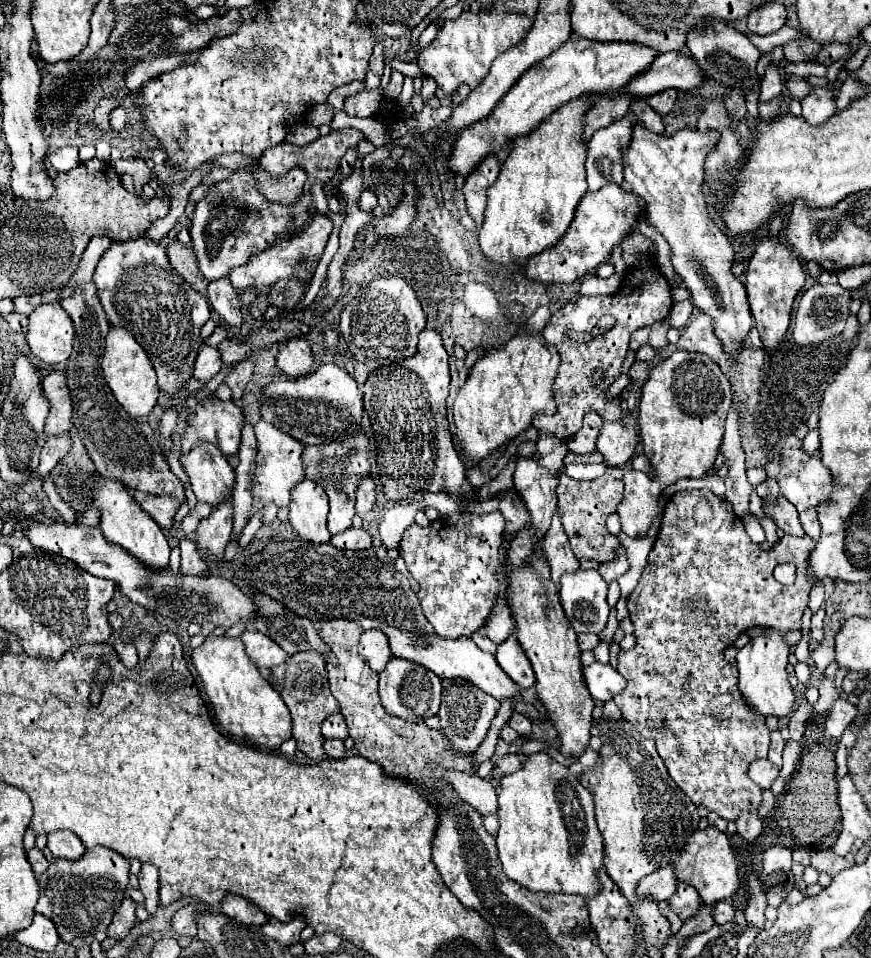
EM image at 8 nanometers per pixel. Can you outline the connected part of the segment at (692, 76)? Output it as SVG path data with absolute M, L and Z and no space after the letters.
M660 53L648 71L636 75L624 89L634 97L648 97L664 89L694 89L704 81L704 71L688 53Z

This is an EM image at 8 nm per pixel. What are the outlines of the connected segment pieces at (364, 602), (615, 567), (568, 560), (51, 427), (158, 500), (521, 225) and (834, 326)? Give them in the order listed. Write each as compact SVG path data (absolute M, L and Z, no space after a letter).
M304 539L270 543L262 551L248 555L242 569L242 583L260 593L282 601L310 621L350 619L358 621L362 629L380 629L390 639L390 651L396 657L416 661L434 671L442 679L462 677L478 685L494 699L512 699L522 693L496 663L492 653L476 647L468 637L444 639L436 637L432 625L422 613L416 593L410 589L408 579L396 569L384 547L370 547L366 551L340 551L330 543L312 545Z
M622 547L616 551L616 559L612 559L612 561L608 561L608 563L602 563L602 565L598 567L598 571L600 571L600 575L604 577L606 583L618 579L618 577L624 575L628 569L630 569L630 563L628 563L626 553L624 553Z
M558 513L552 517L552 525L542 539L542 549L548 557L548 563L550 563L550 569L552 569L552 581L556 585L558 585L558 579L566 571L576 571L580 567L578 559L574 557L574 553L570 549L568 535L564 533L564 527L562 527Z
M54 371L42 381L44 391L50 399L50 413L46 419L46 435L62 435L72 427L72 397L66 385L66 373Z
M132 491L132 495L136 497L136 503L156 519L158 525L170 527L174 523L174 515L180 507L178 501L172 501L172 497L152 497L140 491Z
M580 99L568 101L568 105L556 109L552 117L546 117L542 125L538 125L528 137L520 141L512 141L512 149L508 159L500 165L500 173L496 183L488 187L488 205L484 215L484 225L480 227L478 239L484 255L500 265L508 265L510 261L526 261L530 255L544 251L548 245L556 245L560 237L566 233L574 219L576 205L586 193L586 141L584 141L584 123L586 113L592 105L584 105Z
M814 283L810 289L804 291L800 303L798 303L798 311L796 311L796 319L794 319L794 331L792 337L798 345L816 345L822 343L838 333L844 331L844 323L850 315L850 291L842 289L840 285L820 285Z

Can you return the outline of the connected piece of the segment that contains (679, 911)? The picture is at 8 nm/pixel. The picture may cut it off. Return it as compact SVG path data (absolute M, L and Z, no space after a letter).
M678 883L678 889L676 893L668 899L668 905L670 909L682 919L690 919L692 915L696 915L696 911L702 907L702 899L700 895L696 893L696 889L692 889L690 885L684 885L684 883Z

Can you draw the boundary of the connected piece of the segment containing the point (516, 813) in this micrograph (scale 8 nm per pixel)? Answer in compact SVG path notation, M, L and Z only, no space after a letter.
M546 753L530 755L520 771L502 777L498 803L500 829L496 845L504 875L528 891L552 891L582 897L594 897L598 893L598 871L604 869L604 841L596 827L592 793L580 785L578 777L574 777L568 767L556 763Z

